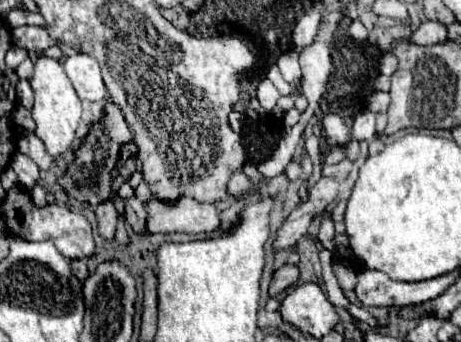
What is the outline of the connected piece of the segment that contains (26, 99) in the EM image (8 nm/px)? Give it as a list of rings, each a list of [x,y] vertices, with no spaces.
[[[19,81],[17,85],[17,97],[19,97],[19,103],[27,109],[33,107],[33,91],[31,91],[31,85],[29,81]]]

